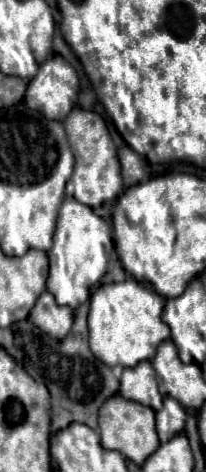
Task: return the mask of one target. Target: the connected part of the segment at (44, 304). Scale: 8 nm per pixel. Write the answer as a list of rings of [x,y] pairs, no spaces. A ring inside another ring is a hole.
[[[42,292],[34,310],[30,312],[28,320],[40,328],[42,332],[46,332],[52,338],[62,340],[70,328],[72,328],[72,318],[74,312],[68,306],[58,306],[54,296],[50,292]]]

